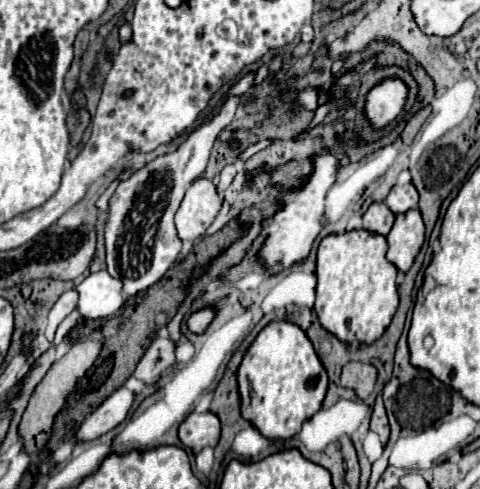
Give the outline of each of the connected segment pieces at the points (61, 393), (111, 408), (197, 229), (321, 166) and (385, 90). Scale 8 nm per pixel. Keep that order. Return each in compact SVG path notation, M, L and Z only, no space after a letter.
M89 336L85 340L79 340L77 344L71 346L71 350L61 356L57 362L53 362L53 366L49 368L49 372L45 374L45 378L37 384L27 410L23 412L23 418L19 422L19 438L23 444L23 450L33 456L35 452L43 450L45 444L51 438L51 428L55 422L55 416L63 410L63 404L67 402L67 396L75 390L75 384L85 376L85 372L93 366L93 362L99 358L99 352L103 348L103 340L97 336Z
M125 386L117 388L117 390L83 422L83 426L79 428L79 438L81 438L83 442L89 442L89 440L99 438L101 434L107 434L107 432L113 430L115 426L119 426L119 424L127 418L129 410L131 410L131 406L133 406L133 398L135 398L135 394L133 394L131 390L127 390Z
M197 178L185 192L181 208L175 214L179 238L183 242L193 242L203 236L219 210L221 198L217 194L217 186L207 178Z
M325 152L325 154L315 158L313 174L309 176L309 182L301 190L283 192L281 200L285 202L285 208L265 222L265 226L275 222L275 230L269 232L267 242L265 242L265 246L259 254L259 258L267 264L269 272L273 272L273 274L281 272L283 260L301 262L301 260L307 258L311 244L321 230L321 220L323 220L323 214L325 214L325 194L327 194L329 186L335 182L335 172L337 172L337 160L331 152Z
M387 78L381 84L377 84L367 94L365 106L365 114L371 118L371 124L375 128L383 128L391 120L395 120L405 106L405 96L407 96L405 84L395 78Z

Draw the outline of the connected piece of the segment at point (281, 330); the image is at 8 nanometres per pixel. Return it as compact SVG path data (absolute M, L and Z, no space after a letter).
M269 322L239 366L241 414L267 440L287 440L295 436L305 420L319 408L327 392L327 372L319 362L307 334L291 322Z

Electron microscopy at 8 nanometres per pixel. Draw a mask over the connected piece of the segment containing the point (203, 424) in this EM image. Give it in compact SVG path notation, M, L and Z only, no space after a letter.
M193 412L179 426L179 438L187 448L193 450L193 454L199 454L205 446L217 446L219 430L221 430L221 426L219 426L219 418L215 414Z

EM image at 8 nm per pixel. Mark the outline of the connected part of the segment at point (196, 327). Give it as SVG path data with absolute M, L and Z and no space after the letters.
M205 308L205 310L195 312L195 314L189 316L189 328L191 328L193 332L201 334L201 332L209 326L211 320L213 320L213 310L211 310L211 308Z

